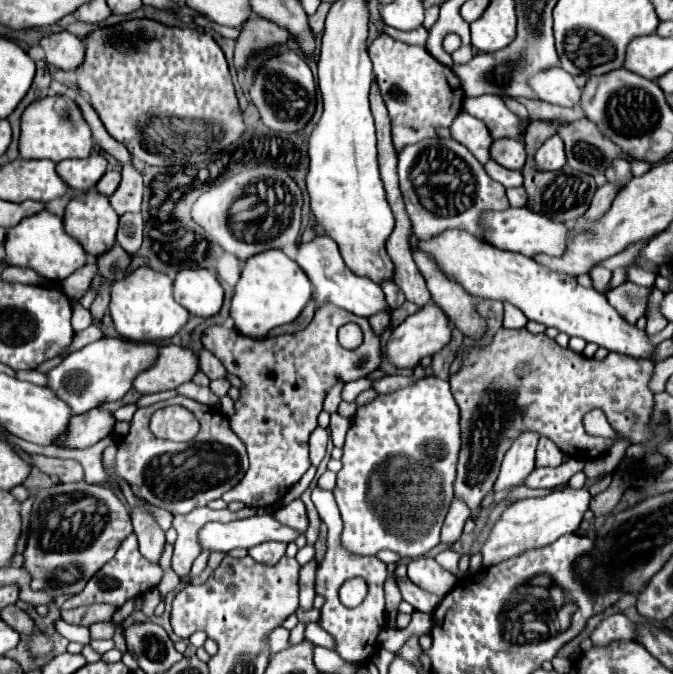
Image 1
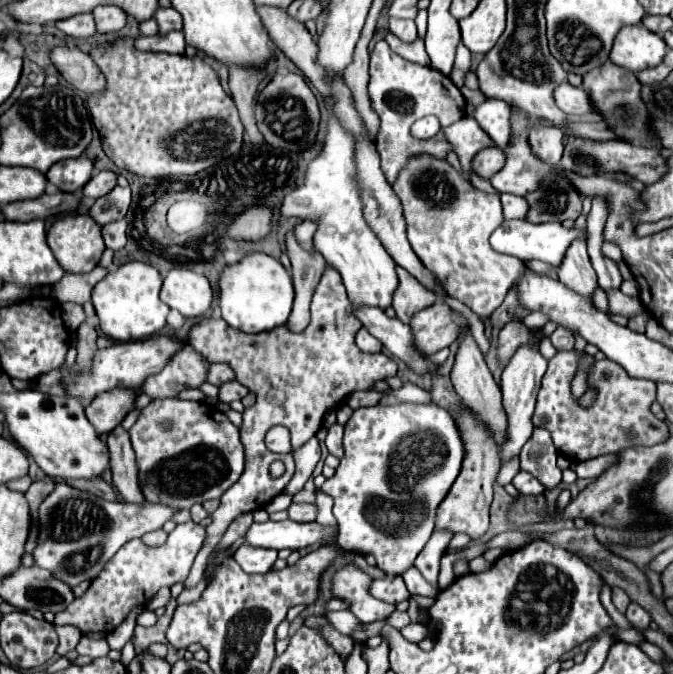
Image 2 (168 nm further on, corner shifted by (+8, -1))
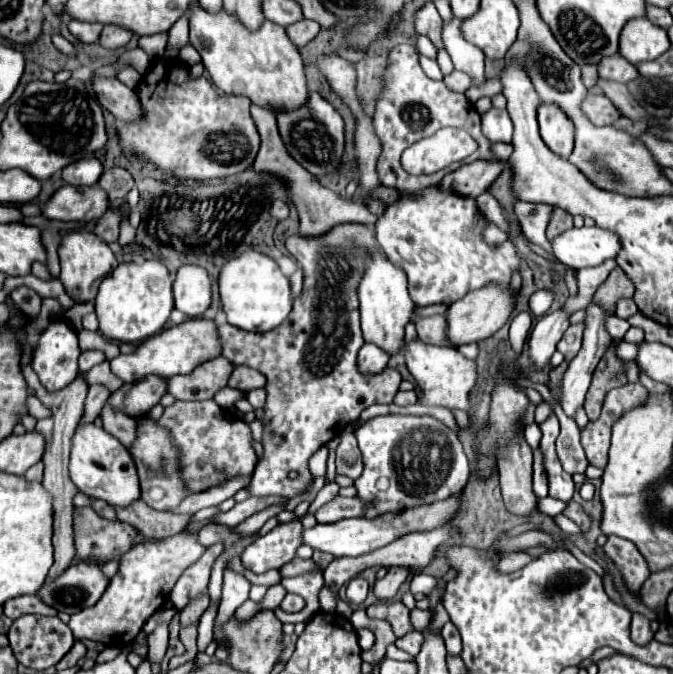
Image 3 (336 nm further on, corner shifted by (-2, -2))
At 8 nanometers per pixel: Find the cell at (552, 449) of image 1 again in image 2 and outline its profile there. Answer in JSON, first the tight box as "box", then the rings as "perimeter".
{"box":[520,427,562,489],"perimeter":[[[536,427],[520,453],[520,469],[538,477],[548,489],[562,481],[562,471],[556,465],[558,451],[546,429]]]}

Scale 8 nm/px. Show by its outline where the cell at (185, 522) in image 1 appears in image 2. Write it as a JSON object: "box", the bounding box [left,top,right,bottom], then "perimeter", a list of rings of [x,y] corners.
{"box":[54,521,206,633],"perimeter":[[[188,521],[188,523],[176,525],[176,529],[168,535],[168,541],[158,549],[146,547],[140,539],[130,539],[104,565],[100,575],[90,581],[88,591],[82,597],[74,599],[64,611],[56,613],[54,623],[76,625],[82,633],[114,631],[124,621],[132,605],[146,603],[160,587],[172,587],[174,583],[184,581],[188,577],[194,557],[204,543],[204,537],[206,537],[204,527],[194,521]]]}

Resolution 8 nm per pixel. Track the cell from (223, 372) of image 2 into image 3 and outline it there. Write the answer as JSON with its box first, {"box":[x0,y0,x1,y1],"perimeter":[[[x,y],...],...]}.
{"box":[228,366,266,392],"perimeter":[[[236,366],[230,380],[228,380],[230,388],[238,388],[242,392],[254,390],[254,388],[264,388],[266,386],[266,376],[254,368],[246,368],[246,366]]]}

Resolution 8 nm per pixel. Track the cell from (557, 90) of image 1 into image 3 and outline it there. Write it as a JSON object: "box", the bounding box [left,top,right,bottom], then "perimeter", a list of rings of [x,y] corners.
{"box":[582,96,622,126],"perimeter":[[[586,96],[586,100],[582,102],[582,110],[596,126],[614,124],[618,118],[622,118],[622,112],[606,96]]]}

